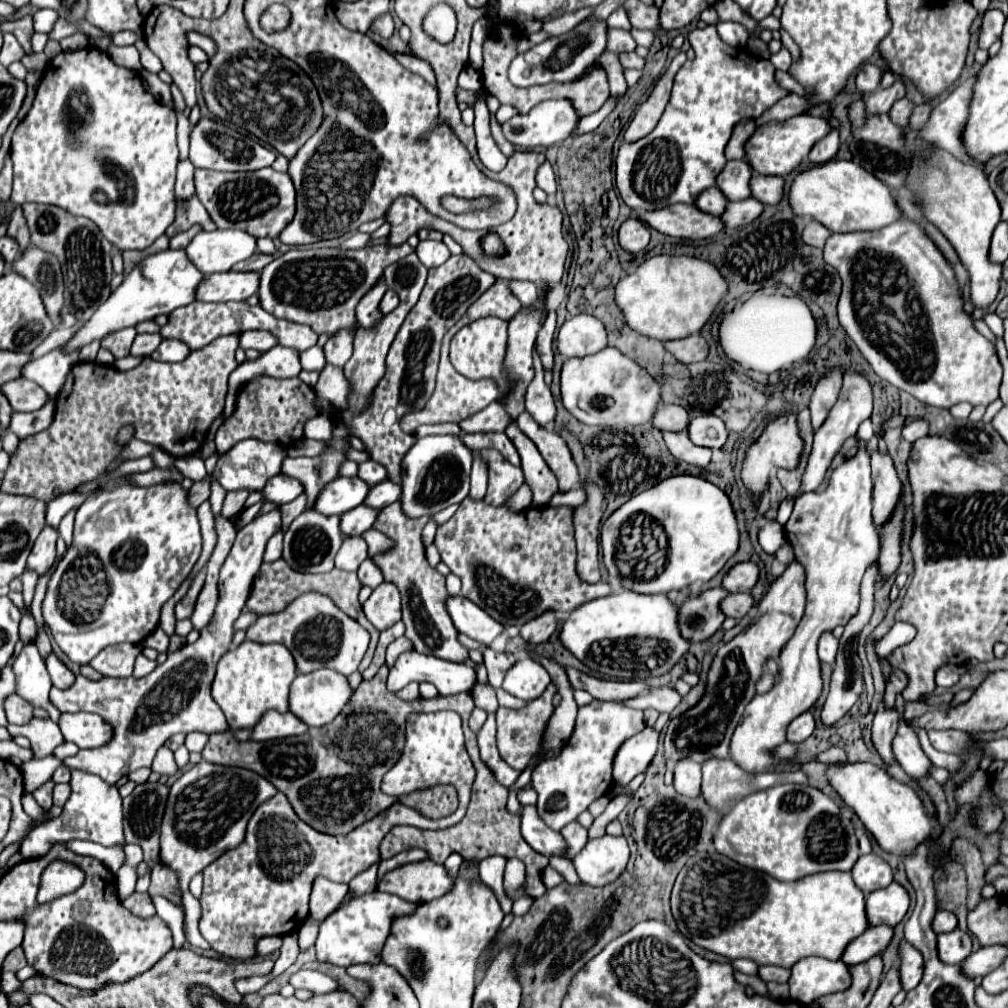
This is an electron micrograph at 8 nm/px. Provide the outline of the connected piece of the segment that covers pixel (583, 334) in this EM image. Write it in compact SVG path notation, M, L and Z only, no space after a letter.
M590 314L568 318L558 332L558 350L564 358L582 358L606 348L606 328Z

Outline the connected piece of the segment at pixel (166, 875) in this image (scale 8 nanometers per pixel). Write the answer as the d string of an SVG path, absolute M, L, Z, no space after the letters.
M158 864L156 870L152 872L152 880L150 880L148 894L160 894L160 896L166 896L168 900L180 904L180 890L176 888L178 886L178 880L174 876L176 874L170 872L168 866Z

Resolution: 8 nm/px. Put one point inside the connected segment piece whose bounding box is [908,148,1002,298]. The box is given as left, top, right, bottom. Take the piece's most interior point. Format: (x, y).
(955, 197)

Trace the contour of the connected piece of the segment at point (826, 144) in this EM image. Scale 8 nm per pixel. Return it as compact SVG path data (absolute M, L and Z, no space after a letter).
M832 130L826 138L822 138L822 140L812 148L812 152L810 152L808 160L810 160L812 164L826 164L828 160L832 160L832 158L836 156L838 148L840 148L838 132L836 132L836 130Z

